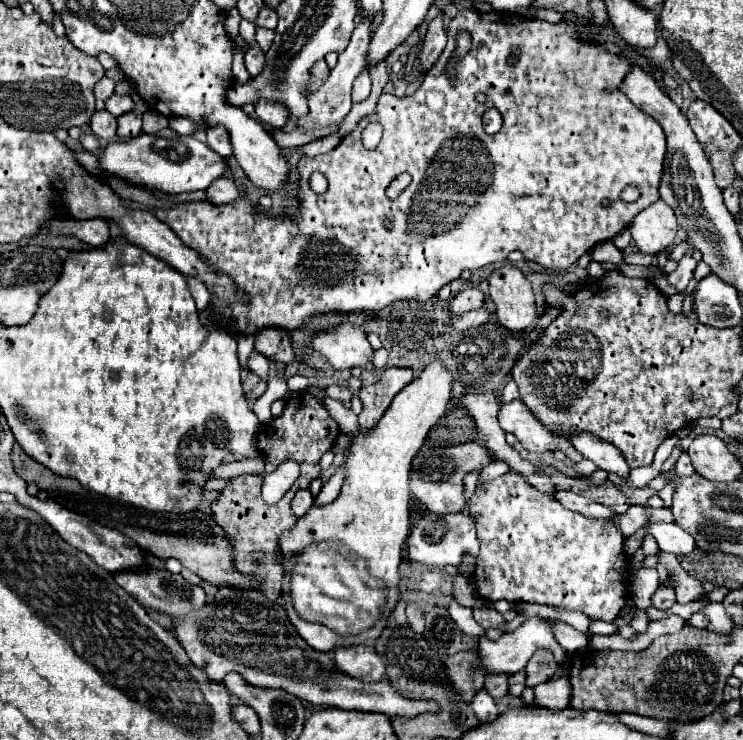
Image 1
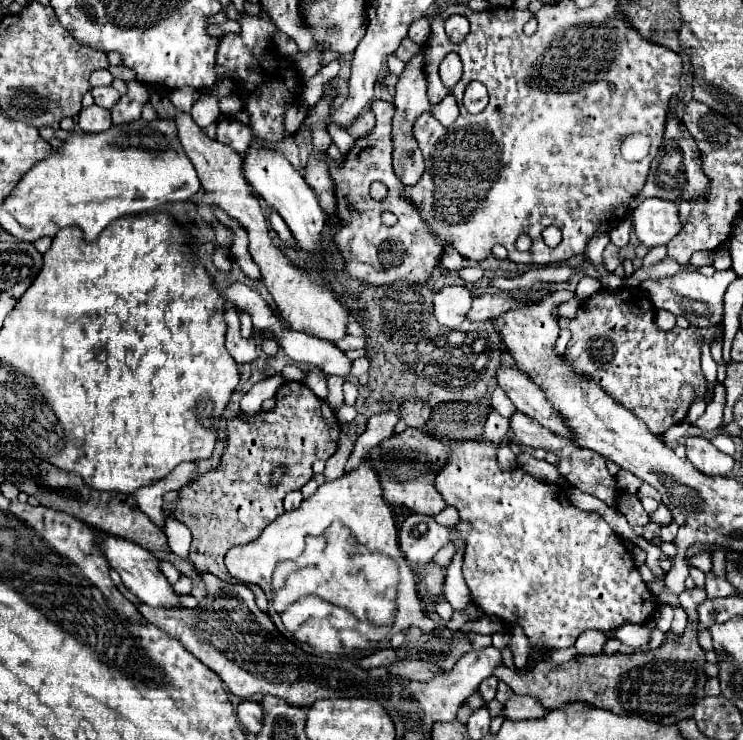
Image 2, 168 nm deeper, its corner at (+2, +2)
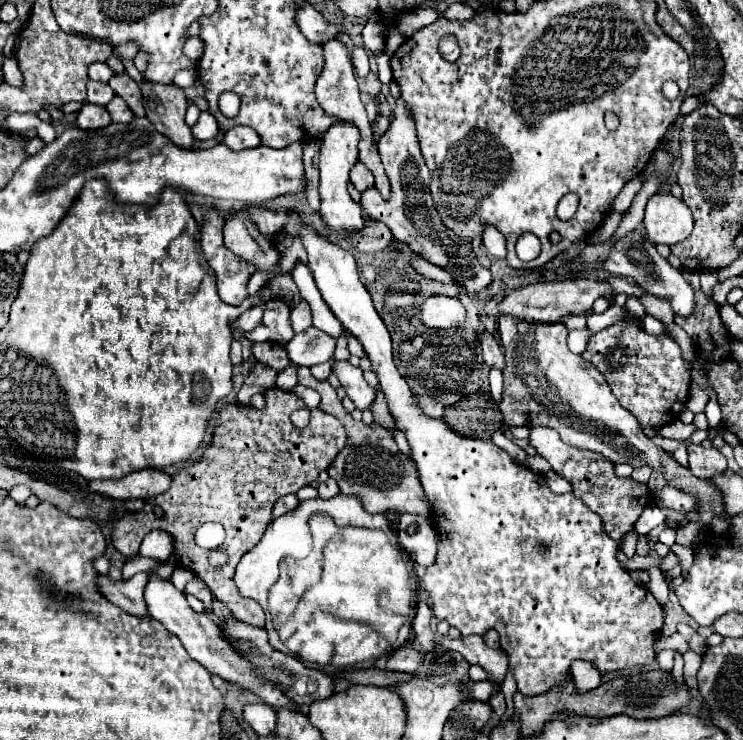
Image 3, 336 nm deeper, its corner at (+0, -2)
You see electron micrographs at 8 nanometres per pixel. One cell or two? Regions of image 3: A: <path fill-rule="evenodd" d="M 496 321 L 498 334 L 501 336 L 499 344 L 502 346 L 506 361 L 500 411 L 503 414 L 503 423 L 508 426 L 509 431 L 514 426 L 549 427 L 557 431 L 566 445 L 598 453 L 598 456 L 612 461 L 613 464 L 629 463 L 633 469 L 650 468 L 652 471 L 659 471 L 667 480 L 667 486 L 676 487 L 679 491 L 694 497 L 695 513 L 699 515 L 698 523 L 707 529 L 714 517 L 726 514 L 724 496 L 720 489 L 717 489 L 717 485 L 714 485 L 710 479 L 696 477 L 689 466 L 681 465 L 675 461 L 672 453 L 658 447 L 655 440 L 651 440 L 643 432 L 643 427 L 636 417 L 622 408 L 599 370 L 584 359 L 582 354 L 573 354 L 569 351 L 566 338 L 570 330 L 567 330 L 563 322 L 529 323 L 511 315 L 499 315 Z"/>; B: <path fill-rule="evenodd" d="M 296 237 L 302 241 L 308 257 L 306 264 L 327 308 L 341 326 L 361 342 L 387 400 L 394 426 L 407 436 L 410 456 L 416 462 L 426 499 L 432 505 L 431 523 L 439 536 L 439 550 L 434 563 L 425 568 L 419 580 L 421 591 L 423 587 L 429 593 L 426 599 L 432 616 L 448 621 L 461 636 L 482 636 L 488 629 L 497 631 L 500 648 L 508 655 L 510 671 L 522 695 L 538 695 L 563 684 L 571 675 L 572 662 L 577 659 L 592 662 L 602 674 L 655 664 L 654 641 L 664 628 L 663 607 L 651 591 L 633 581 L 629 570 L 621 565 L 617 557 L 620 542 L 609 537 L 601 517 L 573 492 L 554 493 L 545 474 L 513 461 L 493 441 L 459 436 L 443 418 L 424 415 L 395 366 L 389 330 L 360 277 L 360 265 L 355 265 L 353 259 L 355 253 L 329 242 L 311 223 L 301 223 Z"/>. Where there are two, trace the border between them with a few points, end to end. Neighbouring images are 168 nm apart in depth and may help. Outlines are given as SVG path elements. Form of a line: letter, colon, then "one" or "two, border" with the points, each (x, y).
A: one
B: one

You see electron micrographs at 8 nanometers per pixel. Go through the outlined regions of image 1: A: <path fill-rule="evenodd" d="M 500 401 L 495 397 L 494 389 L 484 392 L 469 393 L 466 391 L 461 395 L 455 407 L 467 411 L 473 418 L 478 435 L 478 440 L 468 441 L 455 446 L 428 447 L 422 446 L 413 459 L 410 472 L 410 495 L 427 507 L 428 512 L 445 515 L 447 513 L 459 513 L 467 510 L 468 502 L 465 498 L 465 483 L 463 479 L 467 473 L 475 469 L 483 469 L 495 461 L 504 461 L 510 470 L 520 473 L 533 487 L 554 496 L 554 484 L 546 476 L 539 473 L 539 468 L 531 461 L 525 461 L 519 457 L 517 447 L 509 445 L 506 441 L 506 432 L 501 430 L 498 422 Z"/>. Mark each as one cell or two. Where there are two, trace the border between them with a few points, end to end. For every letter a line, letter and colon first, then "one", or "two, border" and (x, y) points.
A: two, border (477, 441), (488, 450), (497, 460)

